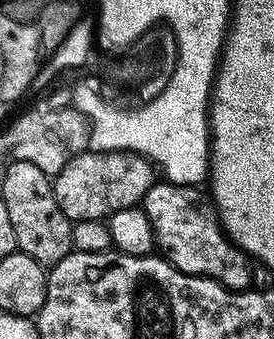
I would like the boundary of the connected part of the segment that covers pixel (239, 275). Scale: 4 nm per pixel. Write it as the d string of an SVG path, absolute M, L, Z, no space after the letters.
M164 179L150 187L143 208L157 237L156 248L179 271L193 277L210 277L225 289L248 290L251 285L250 258L226 237L212 200L201 191L196 185L174 185Z

